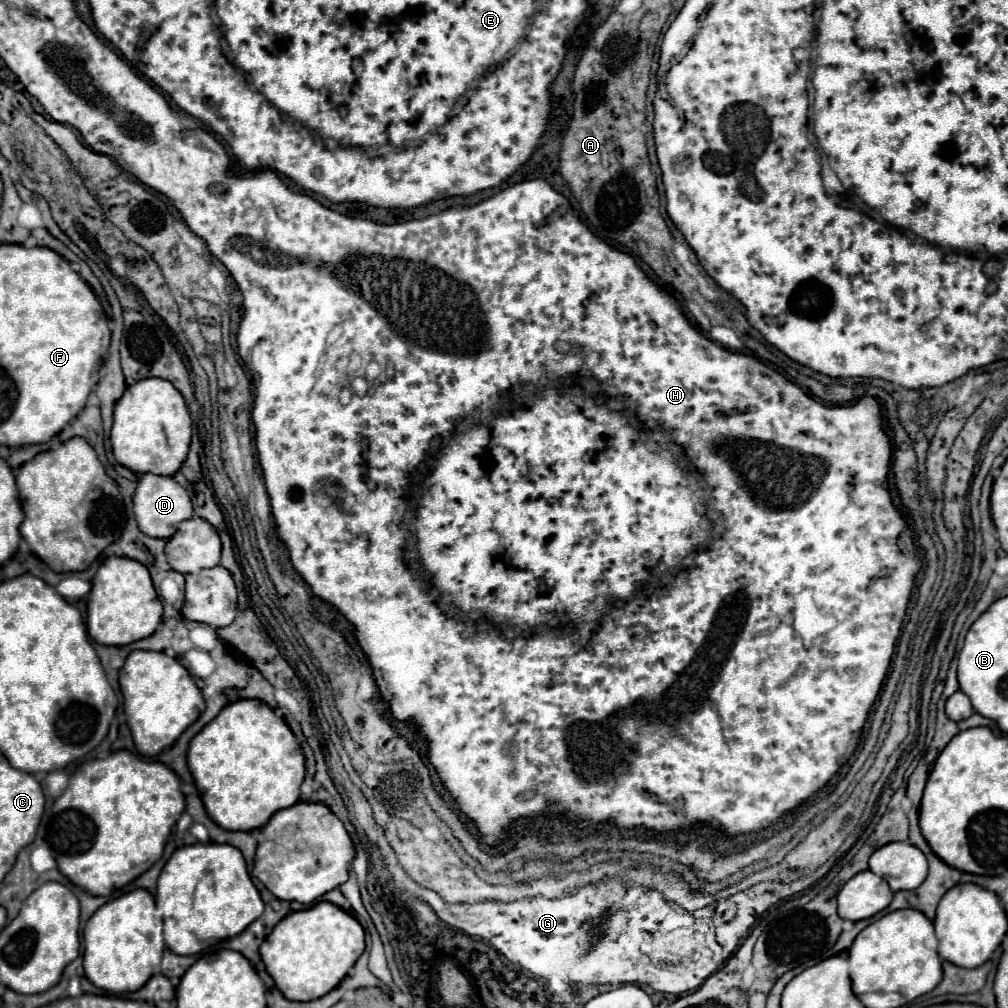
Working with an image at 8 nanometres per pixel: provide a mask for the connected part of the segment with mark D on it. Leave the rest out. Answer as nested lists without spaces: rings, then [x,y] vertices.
[[[153,473],[141,475],[137,491],[133,495],[133,511],[139,529],[149,537],[161,537],[161,539],[169,539],[177,531],[177,525],[181,521],[193,517],[189,493],[173,477],[161,477]]]

